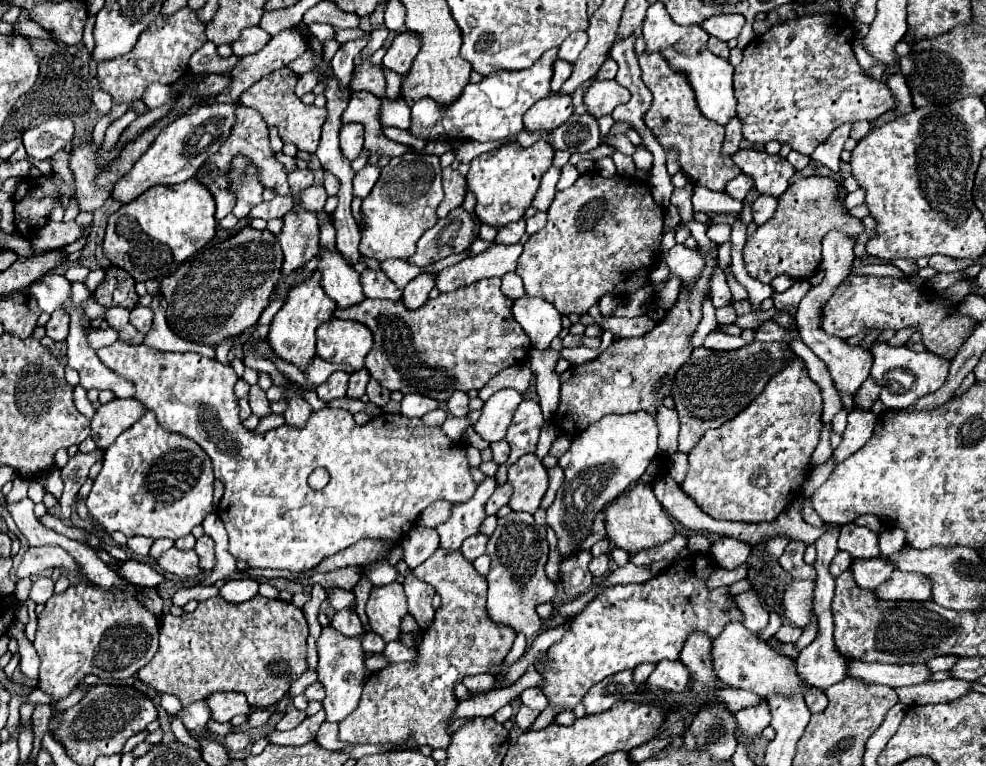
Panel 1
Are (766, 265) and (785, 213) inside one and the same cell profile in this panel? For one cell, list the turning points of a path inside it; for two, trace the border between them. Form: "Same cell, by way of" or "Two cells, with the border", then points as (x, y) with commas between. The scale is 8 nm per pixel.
Same cell, by way of (767, 258), (768, 249)

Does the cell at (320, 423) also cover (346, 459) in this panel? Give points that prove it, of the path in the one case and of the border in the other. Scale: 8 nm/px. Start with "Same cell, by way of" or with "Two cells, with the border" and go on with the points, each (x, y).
Same cell, by way of (332, 440)

